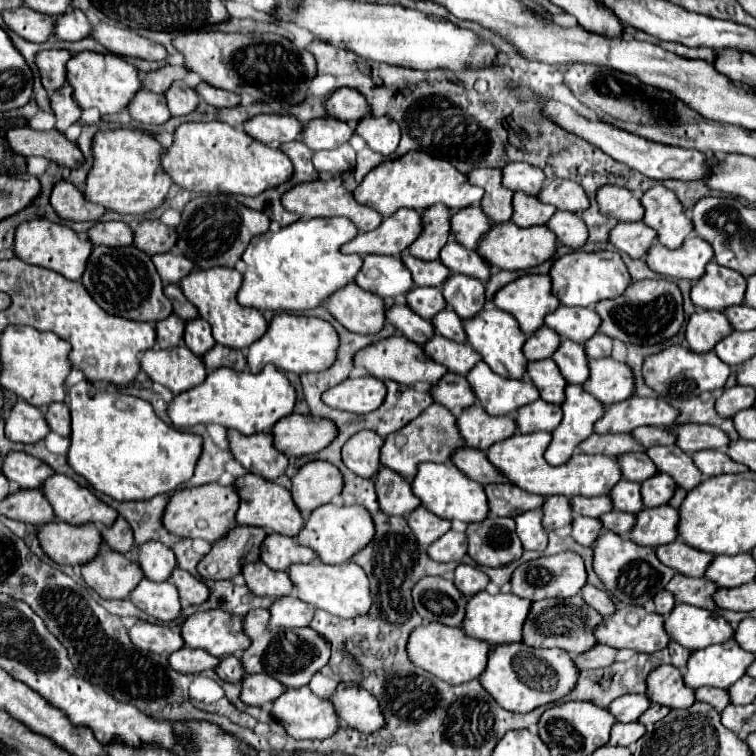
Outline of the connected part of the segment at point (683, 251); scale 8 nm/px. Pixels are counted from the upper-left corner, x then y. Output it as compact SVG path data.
M699 236L687 238L685 246L669 250L663 244L655 244L653 250L647 254L649 268L657 270L657 274L663 274L667 278L685 278L691 282L697 282L705 274L705 266L715 256L709 242L701 240Z

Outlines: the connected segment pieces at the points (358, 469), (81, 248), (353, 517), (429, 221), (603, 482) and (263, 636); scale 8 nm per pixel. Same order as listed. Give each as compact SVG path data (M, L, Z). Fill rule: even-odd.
M363 430L361 434L349 438L349 442L343 446L343 462L351 472L359 474L361 478L373 478L381 470L381 446L383 438L377 432Z
M29 220L29 222L21 222L21 226L17 228L13 252L29 264L45 266L45 268L51 268L51 270L63 274L67 280L81 280L81 276L87 268L87 260L93 252L93 242L81 240L65 224L55 224L49 220Z
M325 504L313 510L303 530L297 536L297 542L313 548L325 564L343 564L351 560L359 550L363 550L375 536L375 524L367 508L363 506L341 506L341 504Z
M431 206L425 214L425 234L413 242L409 254L421 260L437 260L441 248L451 236L451 210L447 206Z
M515 432L511 438L493 444L487 452L487 458L493 462L493 466L497 466L509 478L511 484L517 484L519 488L531 494L539 494L539 496L555 496L555 494L563 494L567 498L605 496L623 478L617 460L611 456L601 456L601 454L597 456L575 454L567 464L551 466L543 458L549 442L551 442L551 432L537 432L537 434L527 434L527 436Z
M257 608L255 612L251 610L245 616L243 626L245 634L251 638L251 646L245 650L241 660L247 674L269 674L273 678L281 678L281 682L285 682L289 688L307 686L311 676L329 662L329 642L325 642L325 638L321 638L321 634L311 628L287 630L285 636L285 628L269 628L269 616L271 614L265 608Z

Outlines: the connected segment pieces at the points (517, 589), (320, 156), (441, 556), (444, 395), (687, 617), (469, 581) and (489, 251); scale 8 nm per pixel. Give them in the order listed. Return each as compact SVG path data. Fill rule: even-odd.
M559 552L555 556L543 556L531 562L521 564L511 580L511 592L529 598L529 600L543 600L543 598L569 598L581 592L587 582L587 572L583 558L577 552Z
M345 144L337 150L315 152L313 164L315 164L317 172L327 172L331 176L339 176L339 174L355 168L355 150L351 148L351 144Z
M449 530L445 536L433 542L427 552L437 562L461 562L461 558L467 554L467 536L465 532Z
M447 372L441 378L441 382L437 386L433 386L431 394L433 394L435 402L443 404L451 412L461 412L467 406L473 406L477 400L467 378L461 374L453 374L453 372Z
M677 604L673 608L667 618L665 630L669 630L671 638L677 644L689 650L727 642L729 638L733 638L735 632L723 616L689 604Z
M459 564L457 570L455 570L455 586L457 590L461 590L465 596L475 596L477 592L485 590L485 586L489 584L489 576L475 568L475 566L469 566L469 564Z
M513 222L495 224L489 232L489 238L481 242L477 252L493 266L501 270L527 270L549 260L557 250L557 236L547 226L533 226L533 230L525 230L515 226Z

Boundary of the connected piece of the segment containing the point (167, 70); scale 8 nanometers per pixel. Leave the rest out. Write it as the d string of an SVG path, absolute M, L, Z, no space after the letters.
M165 66L161 70L143 74L143 88L151 92L167 92L175 80L183 80L189 74L185 66Z

